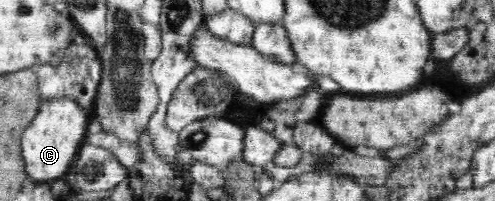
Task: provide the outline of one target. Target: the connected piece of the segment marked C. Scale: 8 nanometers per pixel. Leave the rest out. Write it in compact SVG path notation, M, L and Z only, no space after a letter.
M54 95L42 98L34 120L26 129L25 134L22 134L26 169L36 182L49 185L56 179L70 176L78 152L88 133L87 116L89 113L73 95Z

